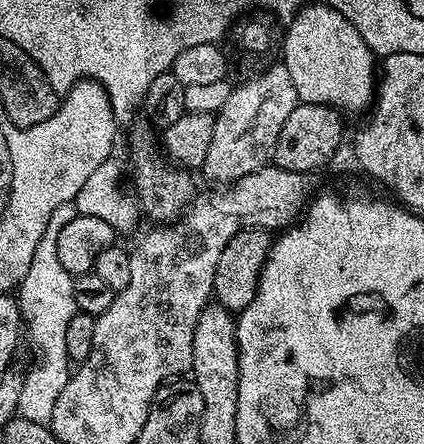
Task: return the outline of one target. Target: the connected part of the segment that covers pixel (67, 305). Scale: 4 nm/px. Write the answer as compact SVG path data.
M67 208L54 211L54 215L50 215L50 223L46 223L46 231L42 231L38 247L34 247L34 259L30 259L30 271L26 271L18 286L18 304L22 319L27 332L28 329L32 332L32 341L36 344L36 366L25 372L22 396L18 398L16 411L19 416L41 423L51 422L54 403L58 403L58 395L62 395L62 387L66 387L70 376L66 327L78 310L74 299L73 277L70 271L62 267L58 259L58 235L62 227L70 223L72 216Z

